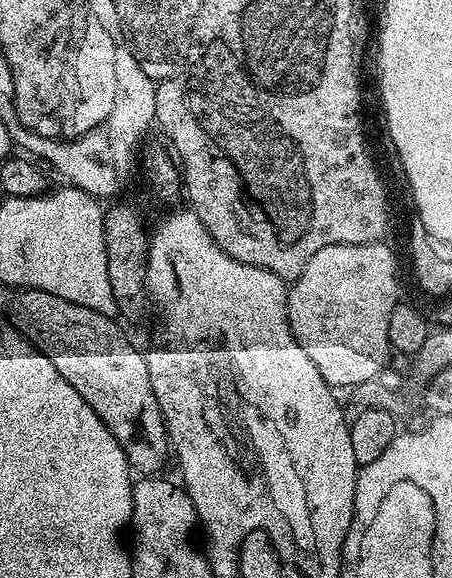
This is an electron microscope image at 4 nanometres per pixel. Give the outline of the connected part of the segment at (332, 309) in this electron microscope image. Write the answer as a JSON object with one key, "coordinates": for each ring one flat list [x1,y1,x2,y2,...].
{"coordinates":[[324,247,291,284,286,313,294,338,333,389,351,389,377,378,391,356,388,324,400,298,394,292,392,259,380,247]]}

